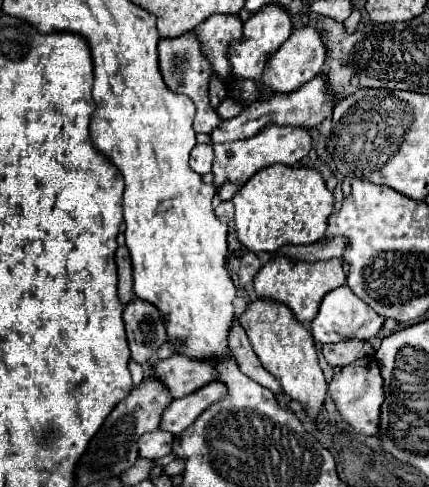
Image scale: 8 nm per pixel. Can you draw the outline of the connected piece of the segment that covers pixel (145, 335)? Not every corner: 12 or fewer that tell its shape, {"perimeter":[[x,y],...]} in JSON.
{"perimeter":[[143,299],[125,305],[131,357],[147,363],[167,341],[165,319]]}

